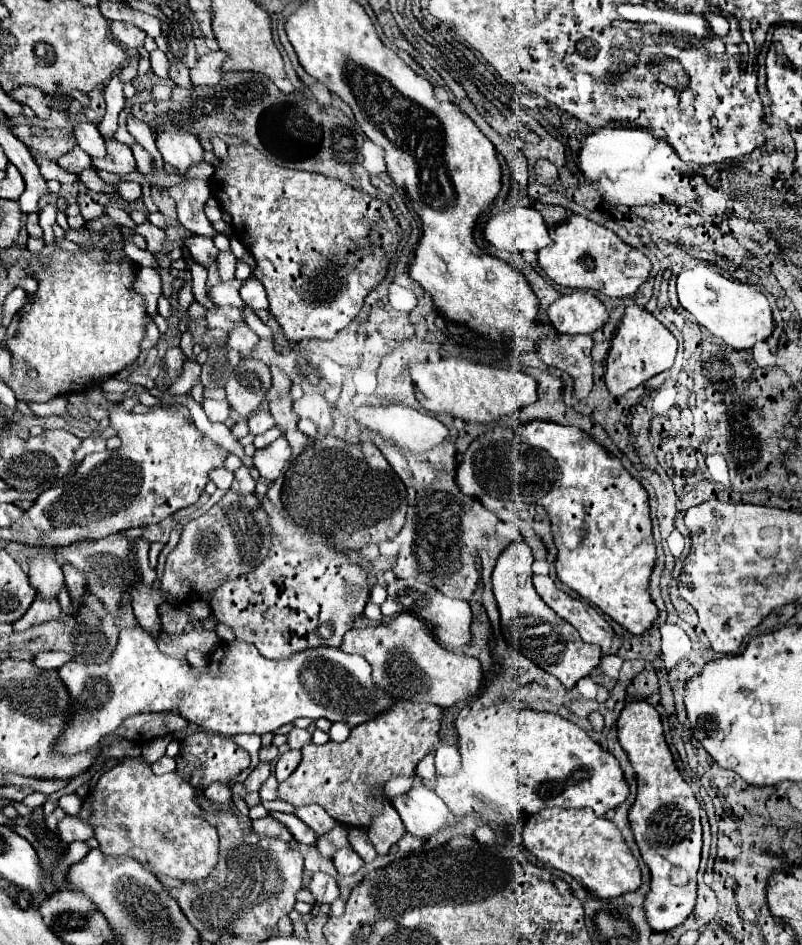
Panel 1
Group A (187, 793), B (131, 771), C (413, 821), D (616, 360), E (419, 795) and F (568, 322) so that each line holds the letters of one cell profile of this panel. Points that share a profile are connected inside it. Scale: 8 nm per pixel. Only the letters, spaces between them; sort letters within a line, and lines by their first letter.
A B
C E
D
F

